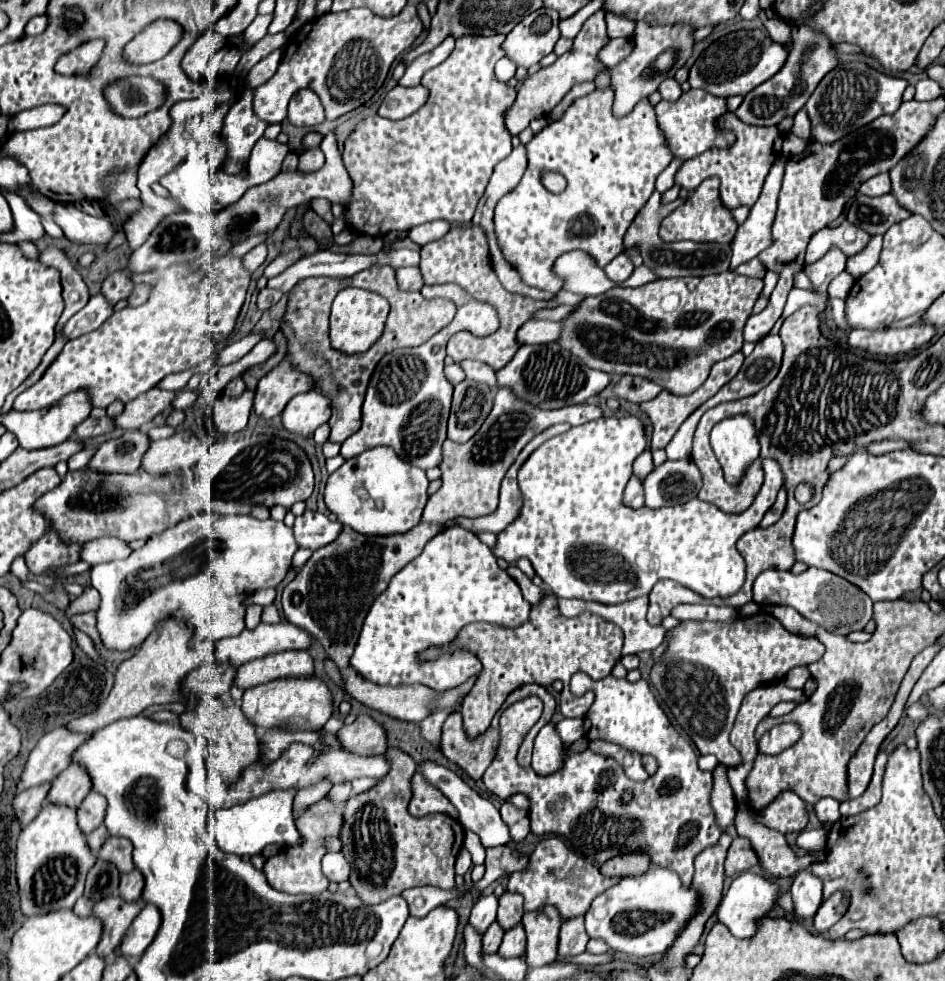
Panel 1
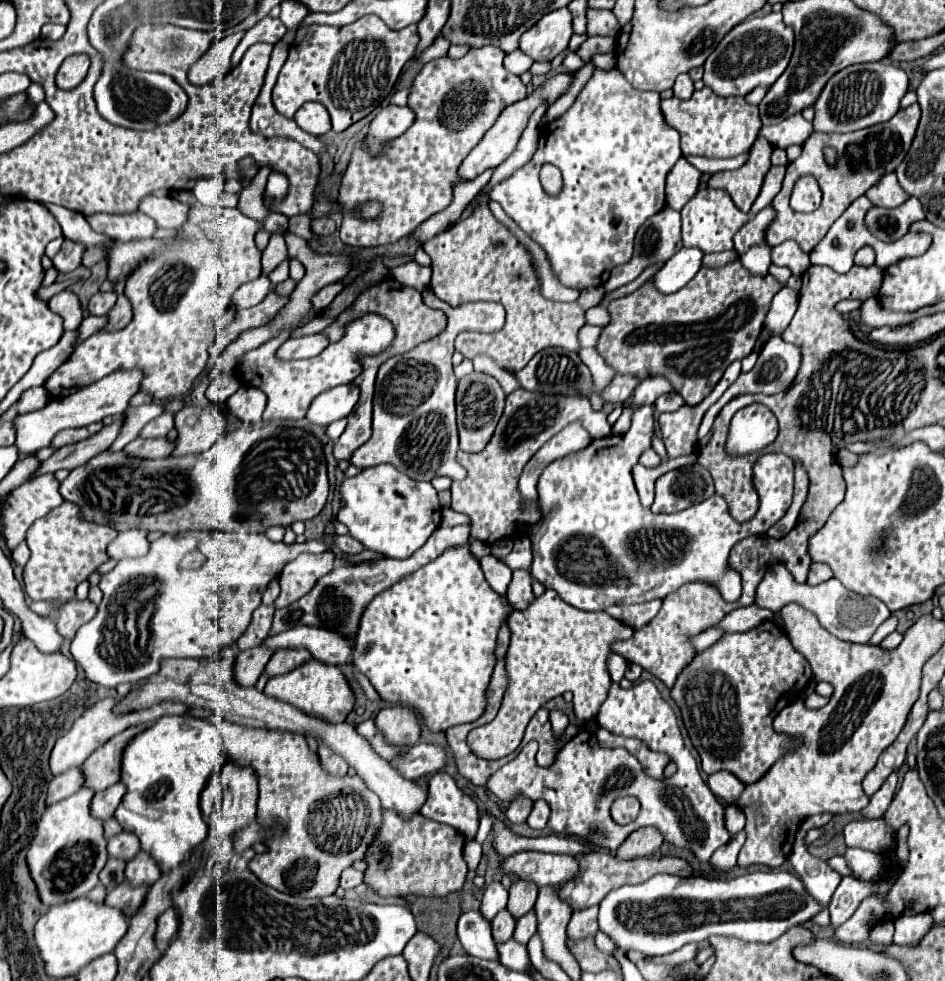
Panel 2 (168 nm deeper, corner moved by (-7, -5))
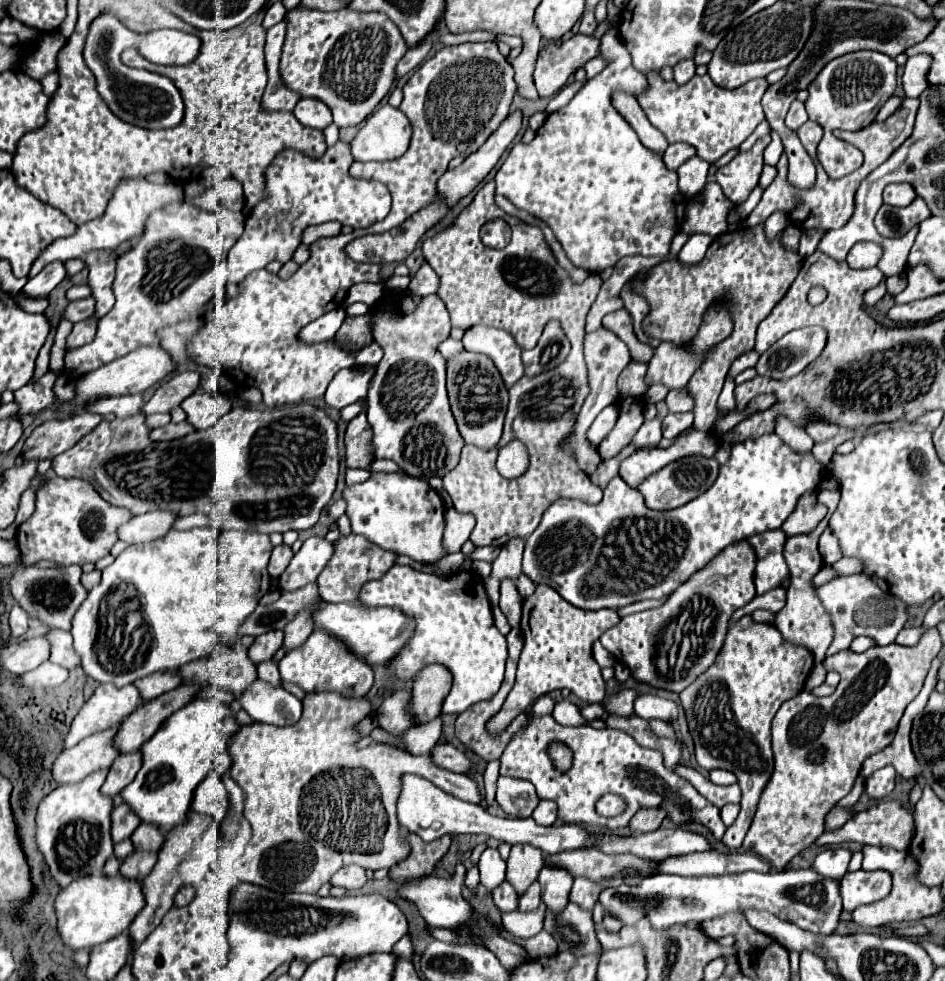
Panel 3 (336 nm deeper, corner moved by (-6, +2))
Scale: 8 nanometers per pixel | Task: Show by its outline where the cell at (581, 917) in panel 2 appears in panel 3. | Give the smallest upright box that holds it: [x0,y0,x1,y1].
[570,876,602,910]

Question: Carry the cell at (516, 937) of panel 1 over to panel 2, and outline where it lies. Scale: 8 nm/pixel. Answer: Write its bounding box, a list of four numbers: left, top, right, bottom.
[513,911,537,945]

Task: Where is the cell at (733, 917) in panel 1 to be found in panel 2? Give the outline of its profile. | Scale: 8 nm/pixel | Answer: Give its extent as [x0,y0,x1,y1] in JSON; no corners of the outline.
[599,871,821,955]

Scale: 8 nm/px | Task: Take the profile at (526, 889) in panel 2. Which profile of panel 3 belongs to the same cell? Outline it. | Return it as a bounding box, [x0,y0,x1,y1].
[506,844,544,894]

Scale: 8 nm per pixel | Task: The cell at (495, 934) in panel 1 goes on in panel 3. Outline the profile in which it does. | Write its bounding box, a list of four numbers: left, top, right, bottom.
[492,880,518,912]

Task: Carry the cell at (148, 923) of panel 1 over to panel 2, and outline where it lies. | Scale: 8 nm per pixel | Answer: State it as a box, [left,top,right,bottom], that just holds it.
[155,907,179,943]

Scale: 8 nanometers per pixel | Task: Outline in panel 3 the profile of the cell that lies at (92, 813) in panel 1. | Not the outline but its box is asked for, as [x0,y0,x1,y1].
[102,750,142,796]

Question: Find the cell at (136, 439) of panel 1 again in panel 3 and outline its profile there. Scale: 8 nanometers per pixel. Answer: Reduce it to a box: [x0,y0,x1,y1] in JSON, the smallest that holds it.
[150,420,194,440]

